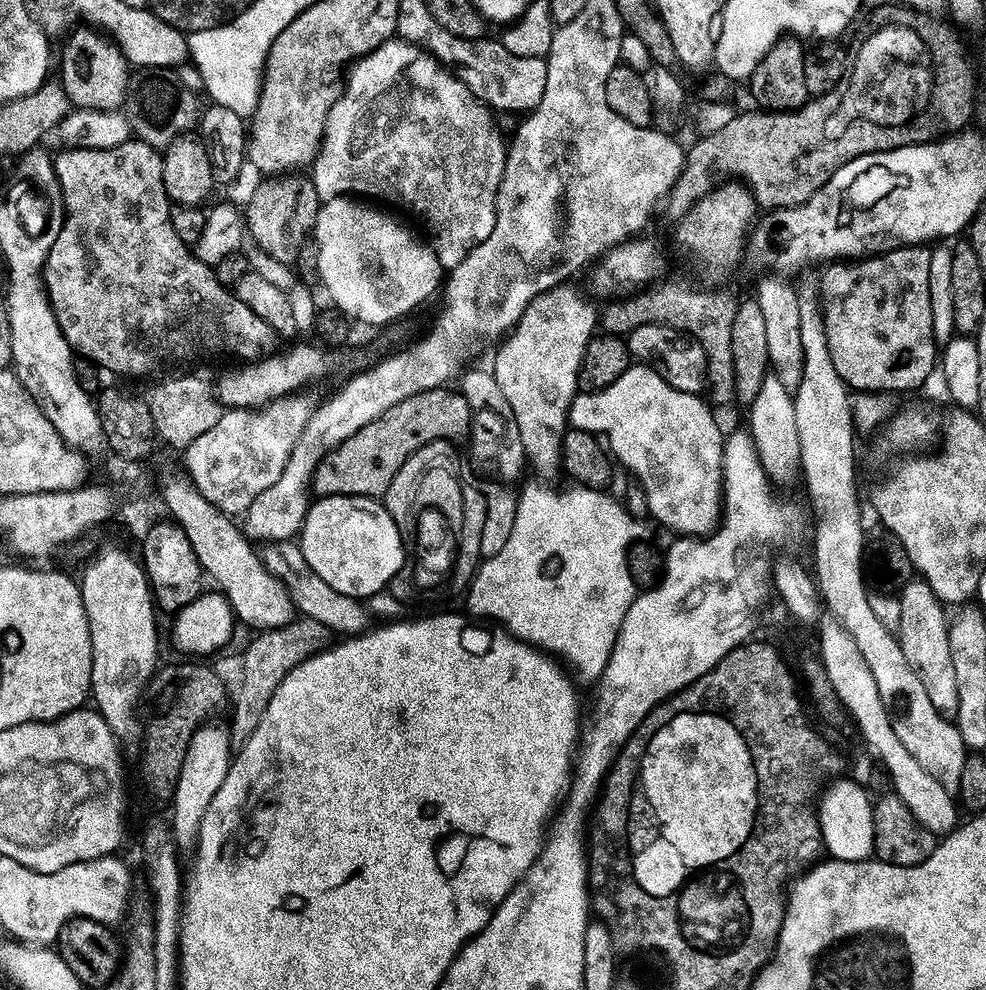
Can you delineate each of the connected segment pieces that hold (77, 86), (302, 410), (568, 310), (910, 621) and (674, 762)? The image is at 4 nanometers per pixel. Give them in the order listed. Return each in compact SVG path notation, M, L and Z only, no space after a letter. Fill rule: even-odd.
M91 26L75 27L67 35L65 42L58 80L68 95L69 105L72 108L103 112L123 109L128 99L130 65L116 42L103 31Z
M289 394L277 397L265 405L255 409L231 408L225 409L220 420L210 430L195 438L183 451L185 473L192 484L207 501L231 516L244 513L254 502L258 494L272 486L278 480L282 470L285 469L290 450L297 444L306 422L312 417L315 401L304 394Z
M564 282L559 286L552 288L548 292L542 293L541 296L536 296L525 308L524 313L521 314L520 319L516 321L514 327L507 333L504 345L496 352L496 361L490 365L492 375L496 377L498 386L502 388L503 397L509 403L510 410L513 411L514 422L518 422L518 434L522 434L522 446L524 447L524 454L529 465L532 464L536 468L557 468L562 464L562 441L566 429L569 427L568 422L568 406L572 400L577 396L580 388L580 367L582 366L582 358L586 354L586 346L591 342L594 333L598 328L598 308L595 308L582 293L576 288L571 288L571 283Z
M913 578L899 589L902 616L895 631L902 646L902 654L906 654L906 662L910 662L910 670L918 674L918 682L926 686L926 695L934 702L934 710L944 717L955 717L958 710L958 692L954 682L954 662L950 662L950 642L948 641L949 617L944 617L945 605L932 593L925 580Z
M682 710L665 726L655 729L649 735L644 756L640 760L638 780L642 794L647 798L649 811L655 814L659 824L660 837L677 849L687 869L704 870L716 866L716 863L728 859L737 851L739 853L751 839L750 832L752 826L754 830L756 824L756 816L752 813L752 804L754 804L752 772L748 766L744 748L738 740L738 734L726 722L718 720L717 713ZM744 768L746 768L746 794L742 802L698 802L706 792L710 792L710 796L714 792L720 792L720 784L724 788L724 784L728 782L736 784L736 778L740 776L744 780Z

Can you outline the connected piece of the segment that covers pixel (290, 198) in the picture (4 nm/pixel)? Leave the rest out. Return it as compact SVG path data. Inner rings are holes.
M277 174L261 179L261 184L253 190L252 197L248 200L248 209L245 207L242 212L247 233L251 239L252 236L256 239L253 240L255 247L270 254L278 262L289 266L295 265L298 250L313 235L322 203L315 179L311 175L304 175L308 174Z

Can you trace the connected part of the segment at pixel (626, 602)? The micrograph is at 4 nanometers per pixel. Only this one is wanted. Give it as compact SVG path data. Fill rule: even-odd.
M532 480L521 492L518 492L514 530L510 530L510 538L507 539L506 546L502 546L502 550L498 550L498 554L479 561L479 567L472 574L471 583L466 589L469 608L467 611L473 617L485 616L488 619L485 621L495 622L511 636L517 636L519 640L524 640L528 644L539 648L541 652L547 652L553 657L559 658L571 669L575 679L581 685L583 685L582 683L590 683L589 685L591 685L593 682L599 681L600 675L604 673L606 662L614 650L614 642L618 638L618 630L622 626L622 618L626 618L626 610L630 610L630 606L636 601L638 589L631 580L630 570L627 569L627 550L636 540L645 539L646 533L644 533L643 522L635 520L614 497L607 496L609 494L607 491L598 488L585 488L583 486L571 487L564 488L559 492L558 489L551 488L548 484L539 484L538 481Z

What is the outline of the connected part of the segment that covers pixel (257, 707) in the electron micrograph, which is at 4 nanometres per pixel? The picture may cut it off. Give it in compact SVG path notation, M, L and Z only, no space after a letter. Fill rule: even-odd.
M303 616L295 617L290 623L278 628L263 629L246 648L242 658L242 682L234 698L232 724L229 723L229 747L238 750L249 740L257 728L273 697L274 690L294 668L316 652L329 647L336 634L326 624Z

